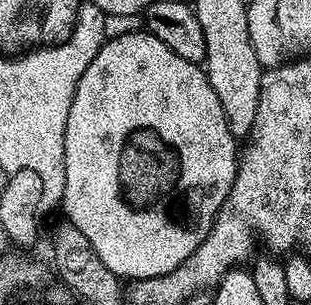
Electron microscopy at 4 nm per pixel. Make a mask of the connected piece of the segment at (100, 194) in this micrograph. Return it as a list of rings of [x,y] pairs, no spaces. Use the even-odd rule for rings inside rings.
[[[144,29],[133,34],[108,39],[99,48],[95,60],[87,64],[87,72],[77,85],[75,100],[71,100],[71,112],[67,112],[67,128],[65,129],[65,187],[61,197],[61,206],[65,210],[67,222],[87,236],[91,246],[103,262],[121,280],[138,278],[154,278],[163,276],[179,264],[183,264],[199,248],[199,244],[211,232],[213,221],[217,219],[219,208],[227,200],[237,175],[239,161],[239,139],[227,128],[227,116],[223,116],[223,104],[219,104],[219,96],[215,96],[215,88],[207,80],[204,69],[196,62],[183,60],[183,56],[175,56],[163,40],[151,36]]]

